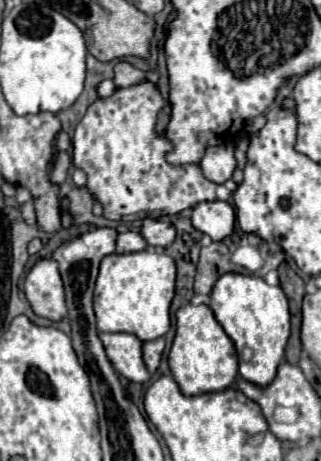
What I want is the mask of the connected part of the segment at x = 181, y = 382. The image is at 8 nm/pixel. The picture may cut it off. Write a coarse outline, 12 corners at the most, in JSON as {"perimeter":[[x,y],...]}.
{"perimeter":[[210,307],[176,311],[168,367],[184,395],[224,391],[238,355]]}

